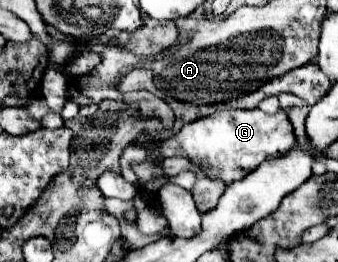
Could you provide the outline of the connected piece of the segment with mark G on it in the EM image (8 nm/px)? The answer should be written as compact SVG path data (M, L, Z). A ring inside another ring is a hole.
M258 108L252 110L218 110L212 116L198 118L186 126L178 134L168 140L152 142L144 134L138 136L138 146L148 152L144 162L132 162L132 170L138 176L138 198L156 210L156 194L144 182L158 182L156 166L162 166L166 158L184 156L192 162L198 162L202 170L206 170L206 178L218 178L226 186L230 182L242 180L250 170L256 170L266 158L278 158L278 154L286 154L290 146L296 146L296 134L292 130L292 122L286 110L278 110L276 114L266 114Z

